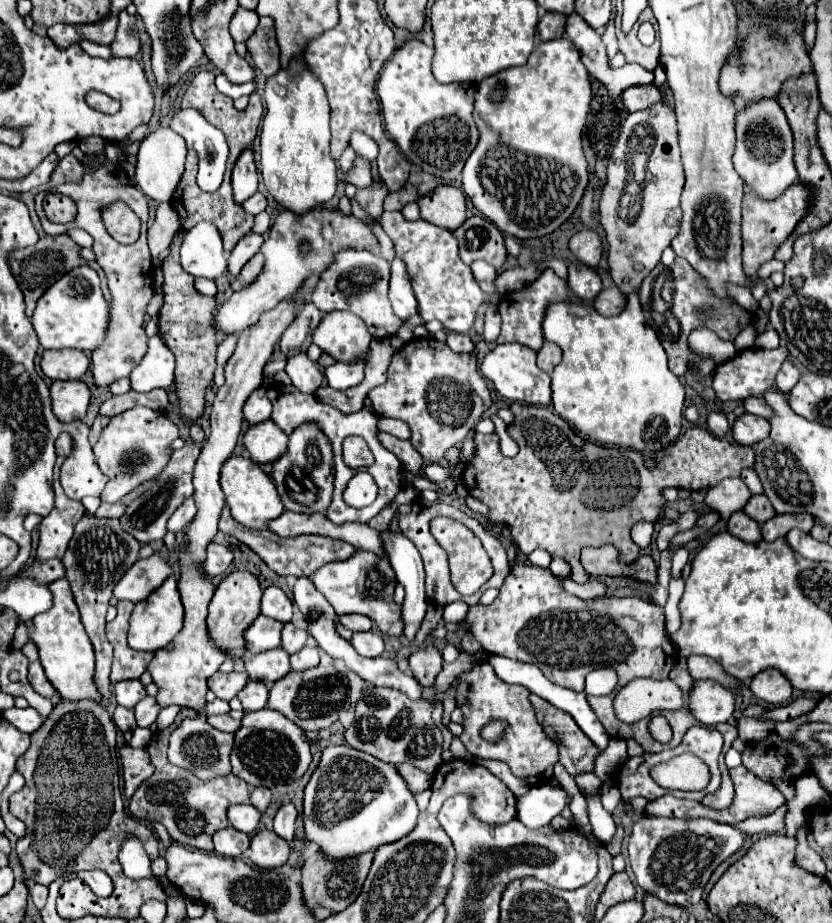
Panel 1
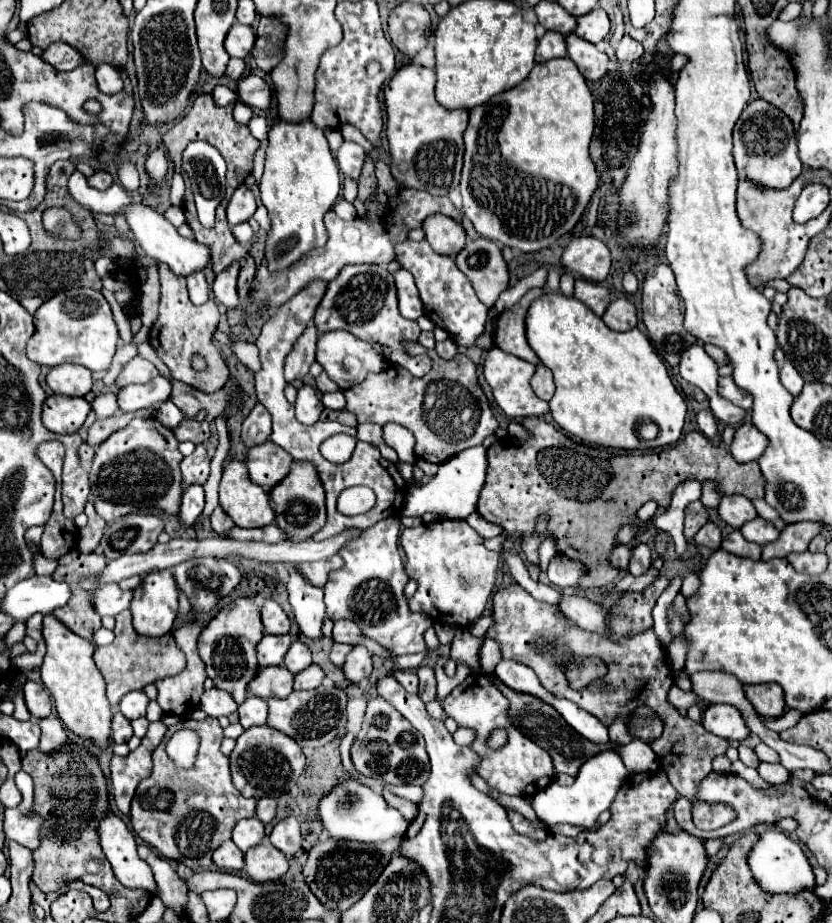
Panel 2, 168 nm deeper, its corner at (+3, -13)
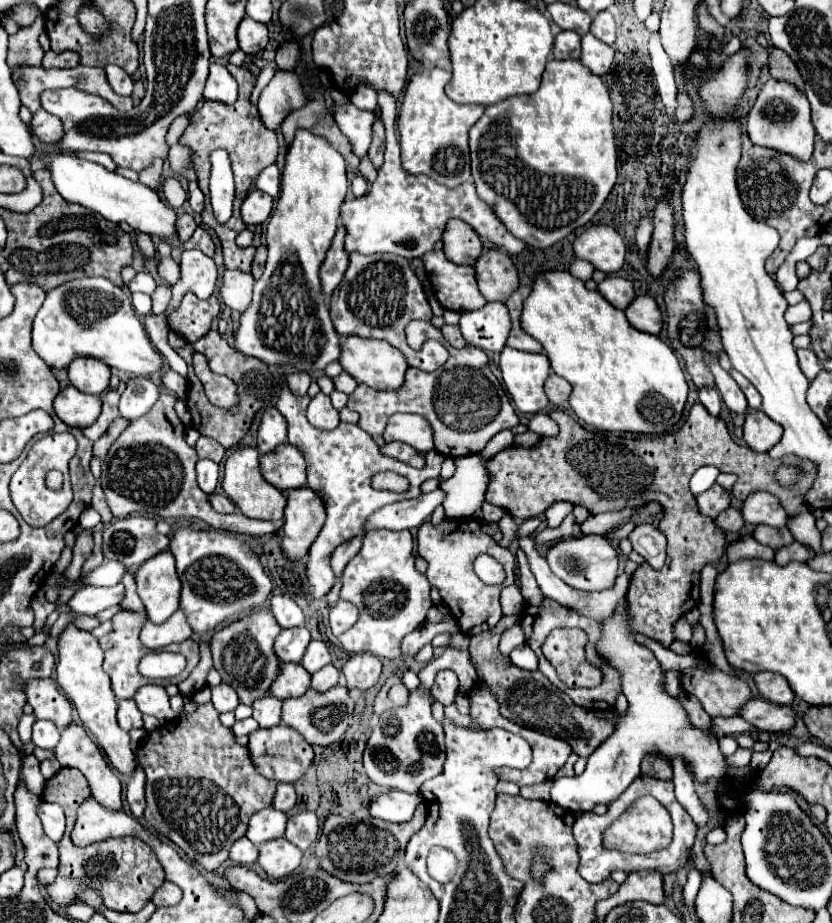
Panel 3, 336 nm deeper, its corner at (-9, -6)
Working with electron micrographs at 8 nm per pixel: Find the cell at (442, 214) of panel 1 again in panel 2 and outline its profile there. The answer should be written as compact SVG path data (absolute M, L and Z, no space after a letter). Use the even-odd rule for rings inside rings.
M431 215L423 223L423 231L425 231L425 239L431 243L431 247L437 253L455 255L465 245L465 229L461 227L459 221L451 217Z

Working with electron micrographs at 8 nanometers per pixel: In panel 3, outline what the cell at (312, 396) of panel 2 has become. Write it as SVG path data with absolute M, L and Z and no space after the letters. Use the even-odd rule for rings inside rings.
M319 392L307 408L307 420L319 430L333 430L339 426L339 412L331 406L329 396Z

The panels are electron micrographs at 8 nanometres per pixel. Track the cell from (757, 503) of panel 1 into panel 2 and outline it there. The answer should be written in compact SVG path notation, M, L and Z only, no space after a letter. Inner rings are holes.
M755 517L755 521L747 521L747 525L743 525L739 531L743 533L745 539L759 545L765 545L767 541L775 541L779 537L779 529L761 517Z

